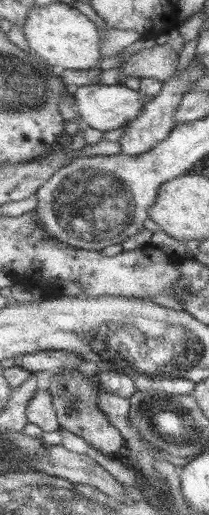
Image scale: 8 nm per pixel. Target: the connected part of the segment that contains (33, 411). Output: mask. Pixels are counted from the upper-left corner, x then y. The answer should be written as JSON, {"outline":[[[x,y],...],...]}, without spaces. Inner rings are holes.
{"outline":[[[49,389],[39,390],[29,405],[30,422],[45,432],[61,431],[62,423],[55,405],[55,395]]]}

